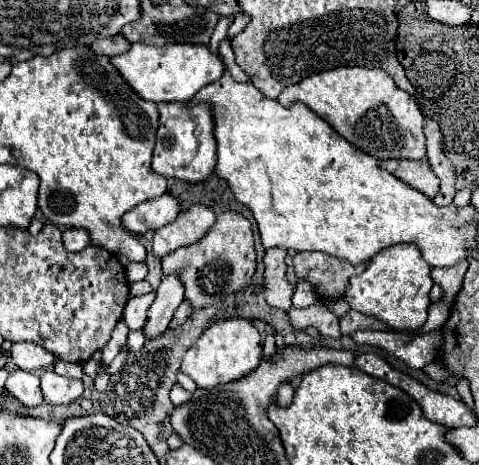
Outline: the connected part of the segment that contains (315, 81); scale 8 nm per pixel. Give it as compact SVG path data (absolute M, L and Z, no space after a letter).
M339 67L323 71L303 79L297 85L283 89L277 101L283 107L291 107L297 101L305 103L353 147L377 159L425 157L425 133L421 109L417 101L407 91L399 89L387 73L381 73L381 69Z

